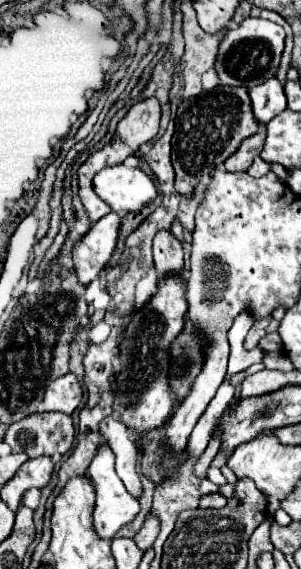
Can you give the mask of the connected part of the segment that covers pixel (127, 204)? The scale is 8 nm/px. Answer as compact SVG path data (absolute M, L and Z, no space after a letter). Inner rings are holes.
M124 164L100 170L92 184L96 196L118 214L138 212L158 194L148 174L144 174L140 168L126 168Z

